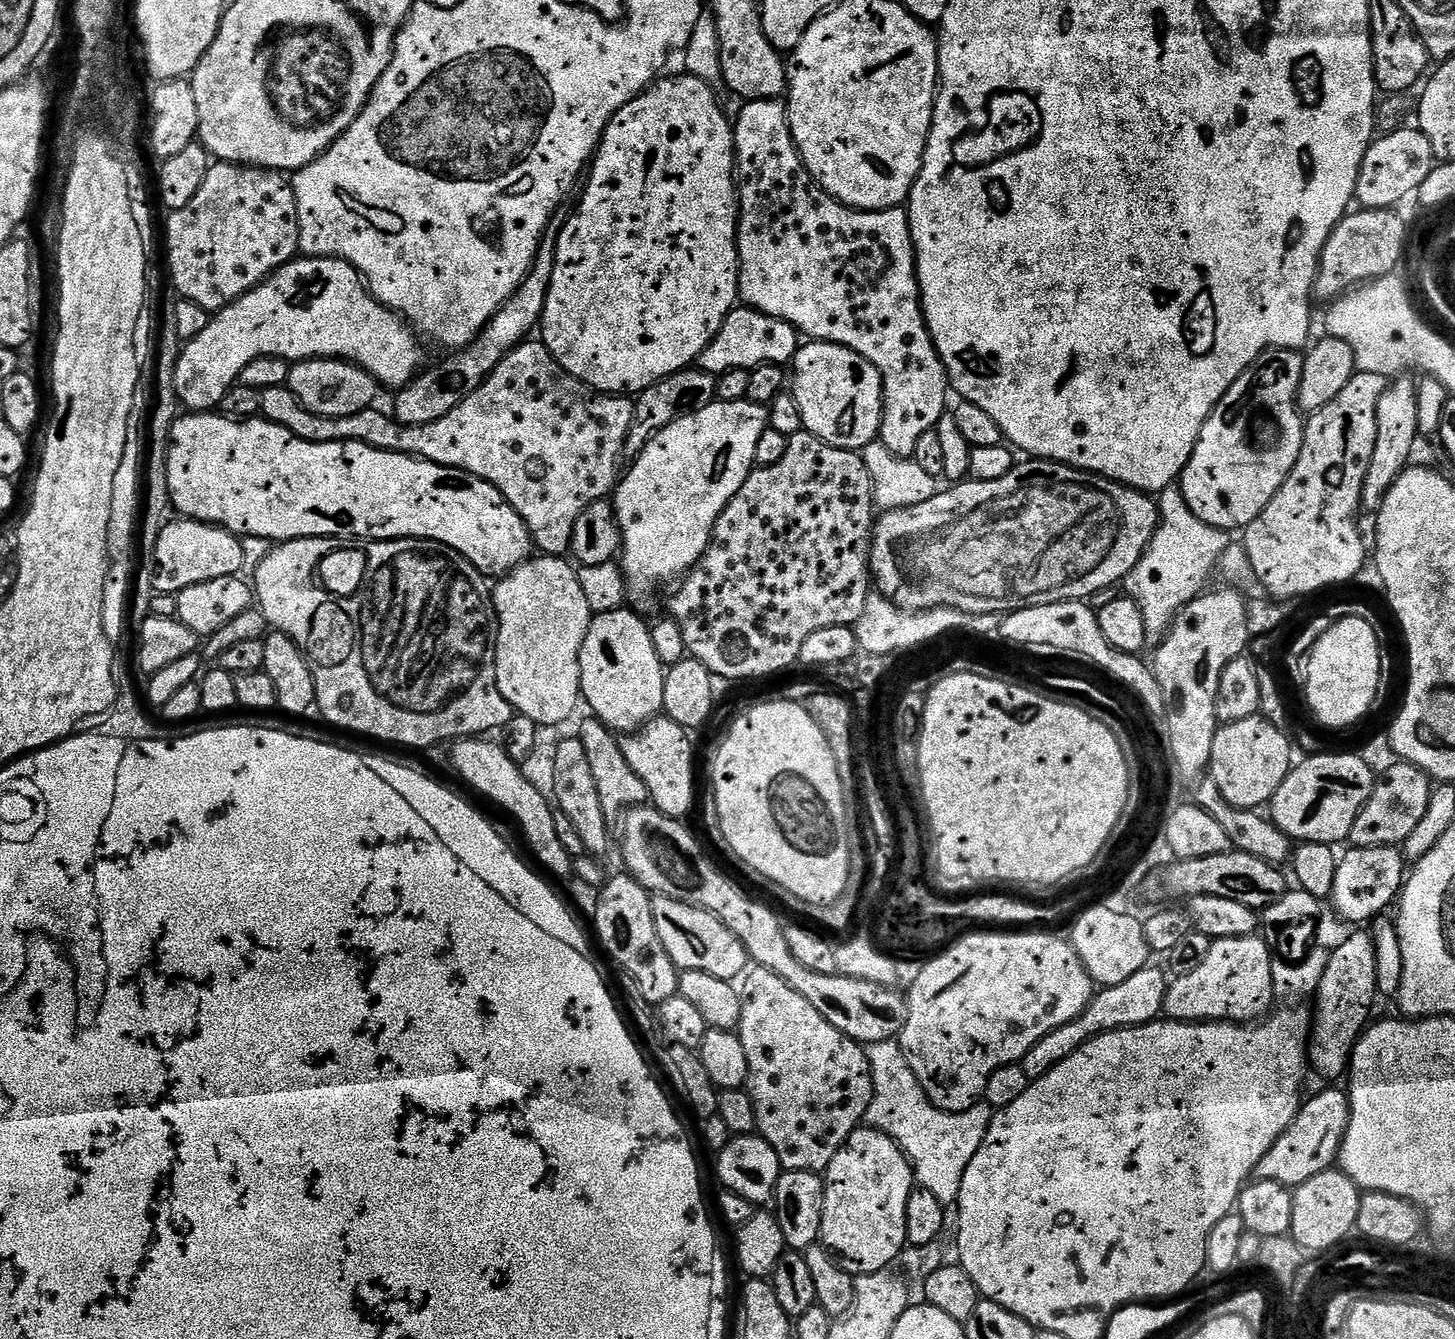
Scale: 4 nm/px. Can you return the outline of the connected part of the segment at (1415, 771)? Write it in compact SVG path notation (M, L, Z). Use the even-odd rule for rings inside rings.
M1396 762L1377 779L1370 798L1365 802L1364 809L1358 814L1354 826L1350 830L1348 840L1354 848L1377 848L1378 846L1403 845L1410 834L1422 822L1426 814L1426 806L1430 806L1430 798L1434 784L1428 773L1413 764Z

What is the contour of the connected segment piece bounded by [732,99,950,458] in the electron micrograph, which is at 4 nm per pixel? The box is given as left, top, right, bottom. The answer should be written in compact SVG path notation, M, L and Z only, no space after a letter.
M783 99L749 100L743 107L744 109L734 116L732 130L736 147L736 176L740 202L740 216L736 219L736 245L740 259L740 300L747 307L755 308L762 314L773 316L782 322L790 322L790 326L794 326L797 332L803 334L809 341L824 340L828 344L841 344L862 354L862 358L870 361L878 370L884 387L884 413L878 439L884 443L886 450L890 450L890 454L911 458L914 446L918 446L918 438L933 431L938 421L945 416L949 407L950 385L948 372L940 360L931 334L928 333L928 323L924 321L924 307L920 305L920 284L916 281L916 251L912 245L908 213L903 207L886 208L883 212L862 212L858 208L847 208L829 192L822 190L820 183L806 170L788 125L788 110Z

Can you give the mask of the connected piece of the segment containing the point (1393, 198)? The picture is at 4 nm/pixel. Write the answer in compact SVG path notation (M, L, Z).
M1401 126L1394 132L1373 139L1366 150L1366 158L1358 174L1355 199L1361 209L1395 209L1400 206L1396 204L1402 203L1411 192L1412 195L1419 193L1422 182L1430 178L1437 163L1434 146L1430 146L1430 138L1426 138L1426 134L1419 127Z

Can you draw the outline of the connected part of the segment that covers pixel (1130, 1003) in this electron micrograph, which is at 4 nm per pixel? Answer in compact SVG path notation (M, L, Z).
M1155 966L1143 968L1138 970L1138 974L1126 978L1126 982L1118 982L1118 986L1100 988L1093 995L1087 1010L1077 1020L1066 1026L1058 1026L1058 1030L1046 1034L1046 1038L1034 1042L1034 1046L1030 1046L1030 1050L1022 1061L1028 1081L1031 1082L1050 1074L1050 1070L1054 1070L1054 1066L1058 1066L1066 1058L1070 1058L1070 1054L1078 1051L1093 1036L1100 1036L1103 1032L1113 1032L1119 1028L1151 1024L1153 1020L1157 1019L1163 1013L1164 999L1170 983L1165 969L1160 968L1155 968Z

